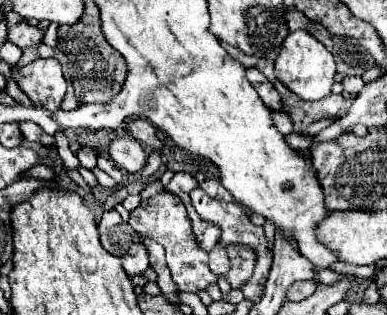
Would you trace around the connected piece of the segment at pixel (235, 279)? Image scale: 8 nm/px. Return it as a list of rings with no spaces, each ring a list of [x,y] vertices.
[[[230,245],[226,247],[230,259],[230,273],[226,275],[228,283],[234,289],[240,289],[244,283],[250,281],[256,265],[256,251],[246,245]]]

